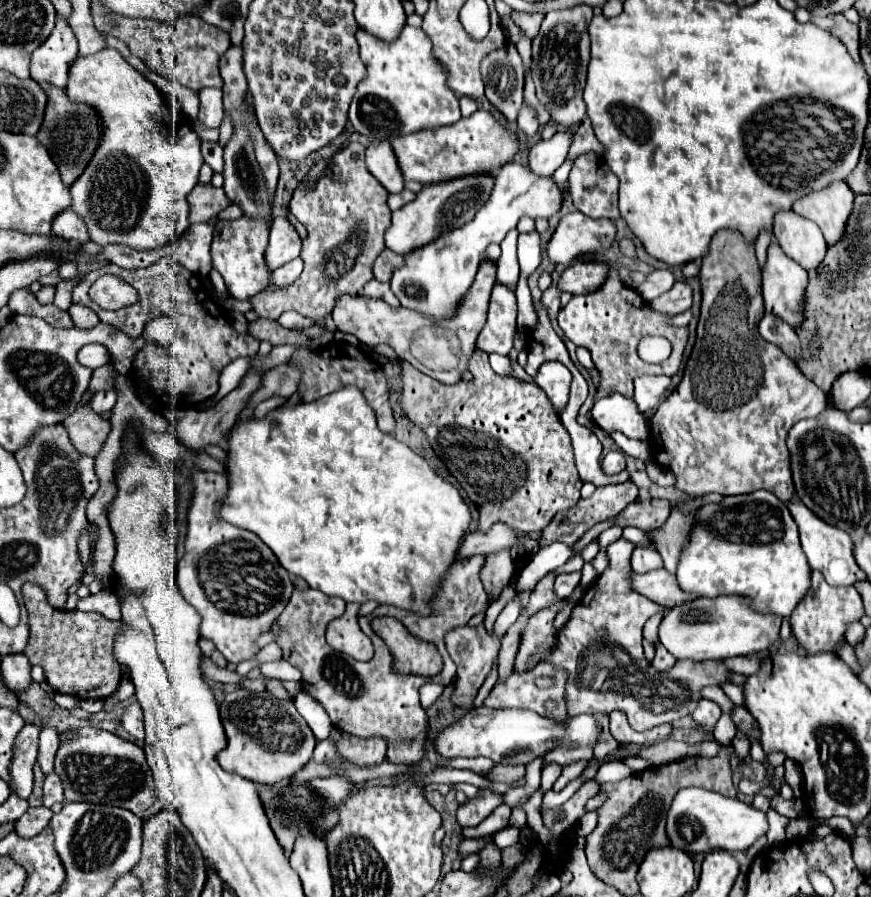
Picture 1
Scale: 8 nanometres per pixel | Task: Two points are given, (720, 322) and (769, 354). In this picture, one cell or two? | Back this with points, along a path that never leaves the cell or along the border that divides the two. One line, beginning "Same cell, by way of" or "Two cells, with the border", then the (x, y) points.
Same cell, by way of (740, 346)

